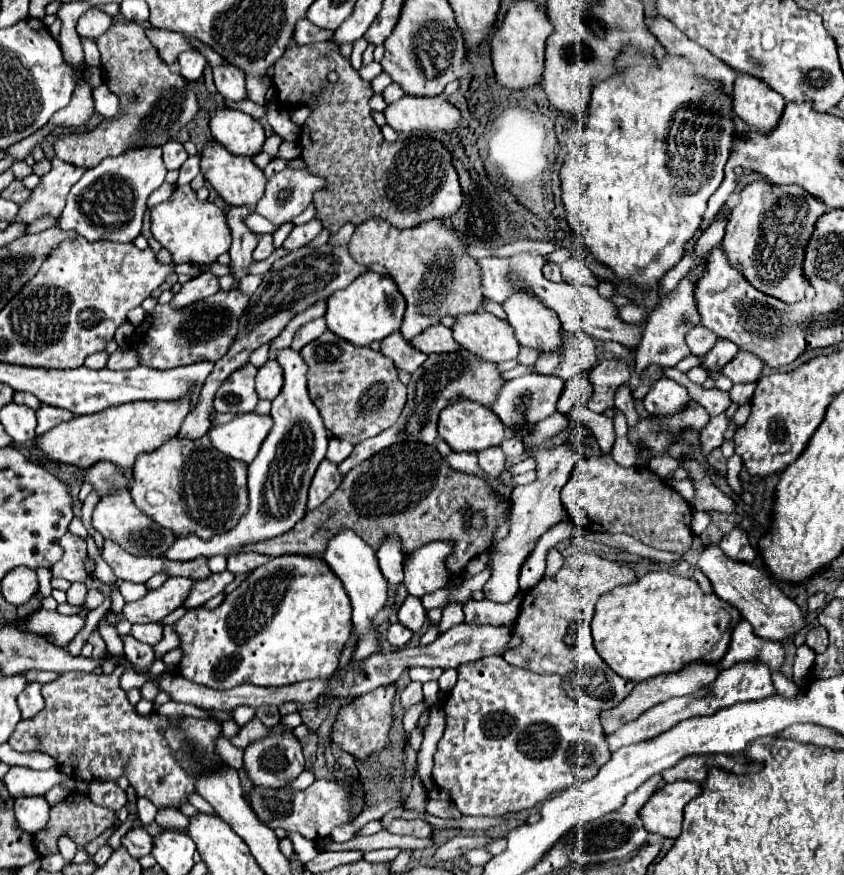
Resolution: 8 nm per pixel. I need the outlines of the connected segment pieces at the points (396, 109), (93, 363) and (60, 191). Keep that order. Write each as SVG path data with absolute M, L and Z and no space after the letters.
M404 96L384 110L388 126L402 134L452 132L460 126L460 110L448 104L442 96L420 98Z
M102 350L102 352L98 352L98 354L88 356L86 362L84 362L84 366L86 366L86 368L104 368L106 362L108 362L108 354L106 354L106 350Z
M54 158L52 170L46 176L42 176L40 186L32 190L32 198L20 204L20 212L14 222L30 224L44 214L52 214L58 218L66 204L66 194L78 182L78 178L82 178L84 172L86 168L82 166L74 166L70 162Z

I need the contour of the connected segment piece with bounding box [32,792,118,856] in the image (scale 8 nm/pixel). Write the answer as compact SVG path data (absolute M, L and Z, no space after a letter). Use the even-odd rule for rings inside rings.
M72 792L72 794L68 794L66 800L58 802L56 806L50 808L48 826L46 826L46 830L42 830L42 834L32 836L32 846L34 846L34 850L38 850L38 856L56 854L58 852L58 838L68 836L80 848L84 848L88 842L92 842L94 838L104 834L108 828L112 828L116 824L116 820L118 820L118 816L116 816L114 810L108 810L108 808L102 808L102 806L94 804L86 794Z

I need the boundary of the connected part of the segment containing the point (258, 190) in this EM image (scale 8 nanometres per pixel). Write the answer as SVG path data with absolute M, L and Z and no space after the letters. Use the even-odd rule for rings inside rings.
M212 142L204 148L202 158L200 158L200 166L202 166L202 174L204 178L212 184L212 188L224 198L226 204L230 206L256 206L256 202L262 198L264 194L264 186L266 186L266 176L264 172L252 162L252 158L248 156L234 156L230 154L222 144Z

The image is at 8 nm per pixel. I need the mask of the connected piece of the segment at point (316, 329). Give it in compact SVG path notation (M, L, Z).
M316 318L316 320L304 324L304 326L298 328L298 332L294 334L294 340L292 340L290 348L296 350L296 352L300 352L308 342L312 342L314 338L318 338L324 330L326 330L326 322L324 322L324 318Z

